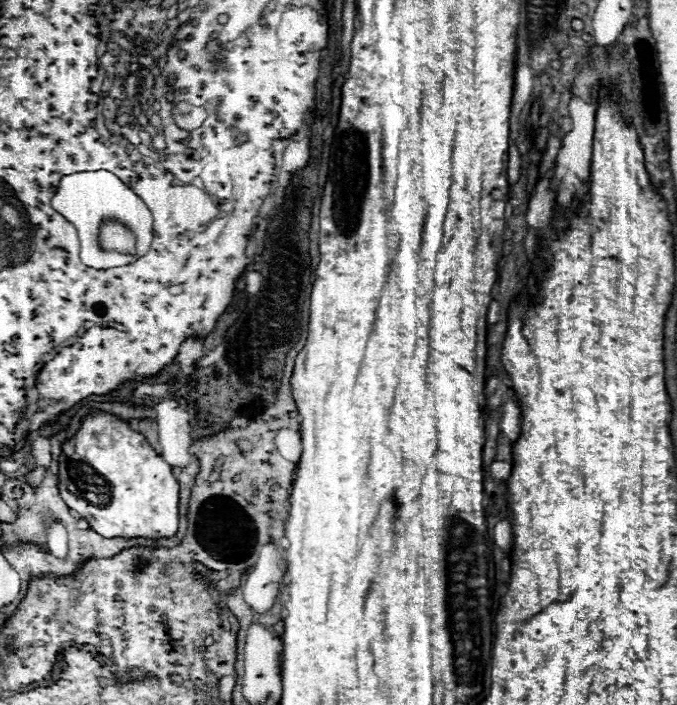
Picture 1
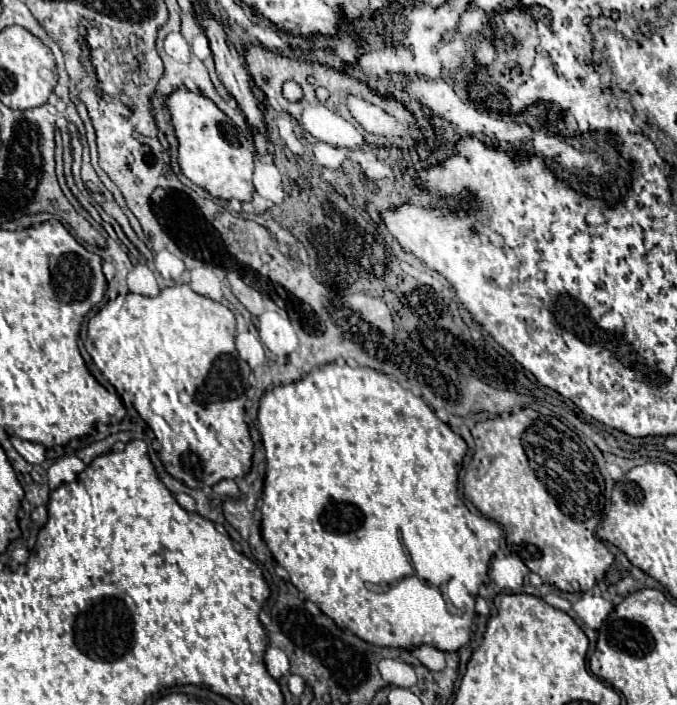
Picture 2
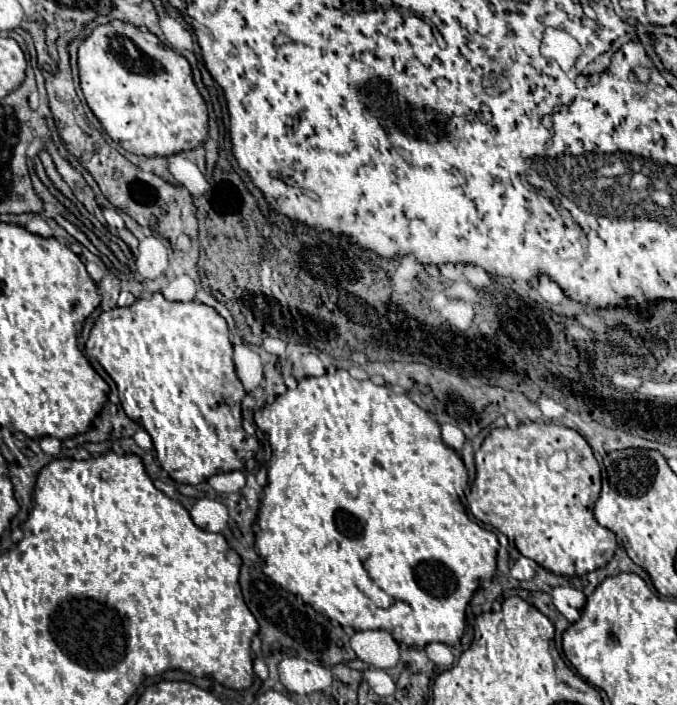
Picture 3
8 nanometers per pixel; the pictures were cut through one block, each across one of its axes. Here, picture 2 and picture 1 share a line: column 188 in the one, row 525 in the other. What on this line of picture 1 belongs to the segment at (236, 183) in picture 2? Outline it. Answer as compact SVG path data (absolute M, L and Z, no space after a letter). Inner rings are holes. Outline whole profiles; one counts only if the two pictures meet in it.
M94 412L82 420L82 428L62 446L60 464L60 494L68 508L78 512L94 532L104 538L172 538L180 524L180 484L172 468L146 442L140 432L134 432L126 422L112 414Z

